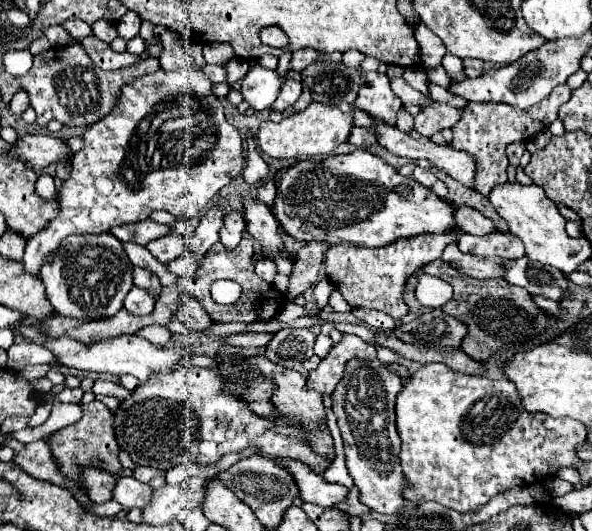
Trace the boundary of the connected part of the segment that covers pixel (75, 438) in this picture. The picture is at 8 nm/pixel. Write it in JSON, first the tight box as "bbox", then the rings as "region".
{"bbox":[49,401,123,485],"region":[[[101,401],[83,405],[83,417],[77,423],[53,433],[49,437],[49,447],[53,451],[53,457],[59,465],[59,469],[65,475],[69,475],[71,479],[75,479],[79,485],[81,485],[79,469],[91,465],[93,459],[99,459],[103,463],[103,467],[107,467],[107,471],[113,471],[113,473],[123,471],[123,467],[119,463],[119,443],[115,439],[115,429],[113,429],[113,413]]]}

